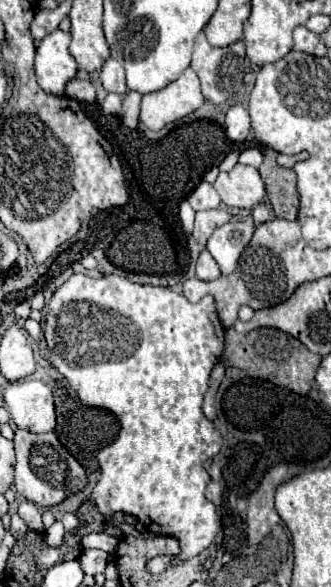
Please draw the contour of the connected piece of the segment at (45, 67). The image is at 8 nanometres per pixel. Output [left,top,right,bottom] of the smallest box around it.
[36,30,76,96]

